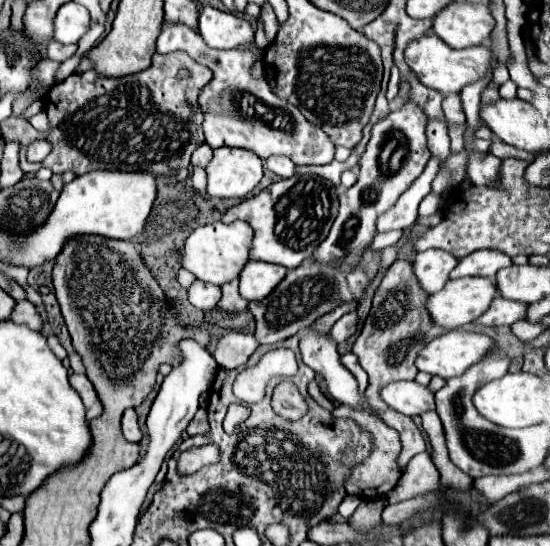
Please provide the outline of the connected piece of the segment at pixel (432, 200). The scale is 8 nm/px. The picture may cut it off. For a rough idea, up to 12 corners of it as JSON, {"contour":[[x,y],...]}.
{"contour":[[430,192],[420,202],[420,216],[436,214],[442,198]]}

